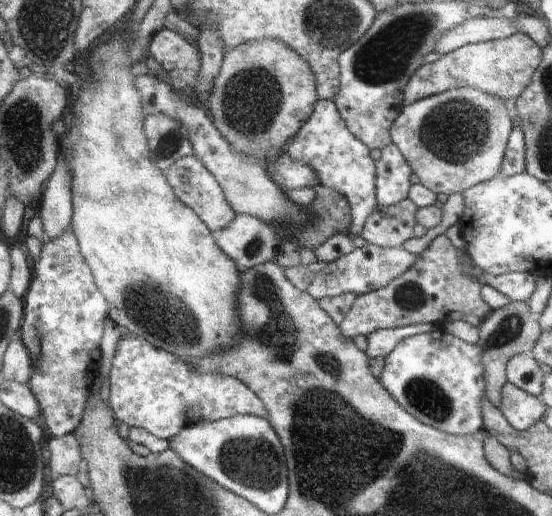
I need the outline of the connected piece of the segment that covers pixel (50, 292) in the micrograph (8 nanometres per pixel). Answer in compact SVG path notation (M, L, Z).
M71 227L43 246L42 255L33 265L32 280L23 302L20 330L33 365L26 385L33 391L45 416L48 433L53 437L74 434L81 425L91 389L99 375L99 346L107 303L99 289L95 289L93 273Z

